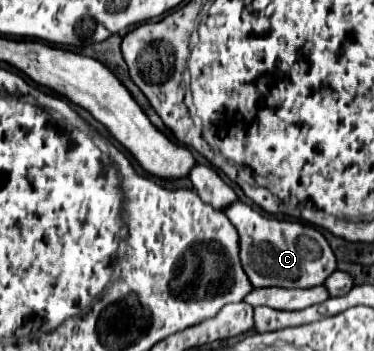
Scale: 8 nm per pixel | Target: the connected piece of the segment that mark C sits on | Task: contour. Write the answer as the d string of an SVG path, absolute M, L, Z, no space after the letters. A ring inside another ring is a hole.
M241 201L227 207L225 215L239 231L241 237L239 255L253 287L285 287L285 289L317 287L323 285L327 277L337 269L337 259L327 239L319 233L319 229L311 225L265 217Z

